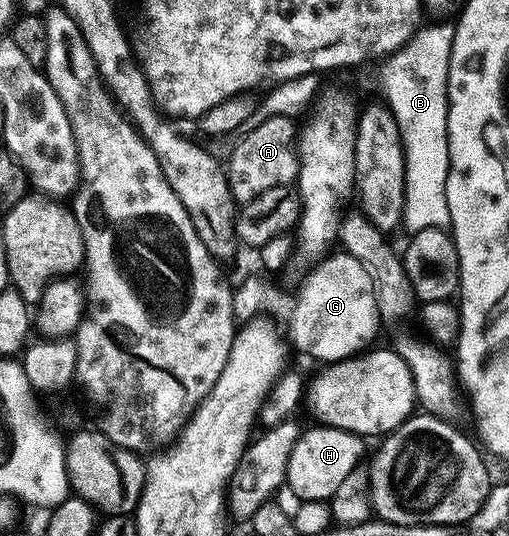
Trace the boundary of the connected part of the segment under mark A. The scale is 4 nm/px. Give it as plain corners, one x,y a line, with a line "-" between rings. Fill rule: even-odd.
272,115
253,130
245,129
240,143
232,150
226,161
228,187
237,203
249,202
262,192
279,186
291,187
300,177
298,153
298,126
286,115

